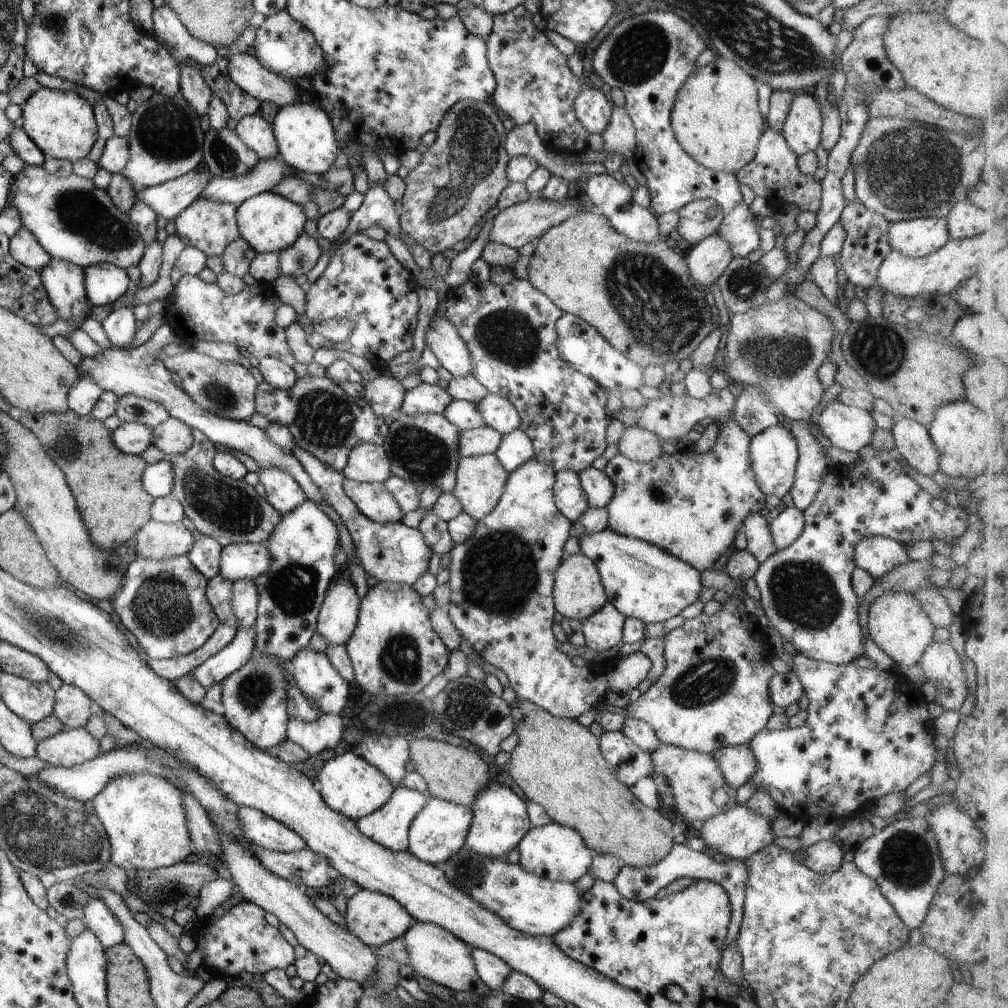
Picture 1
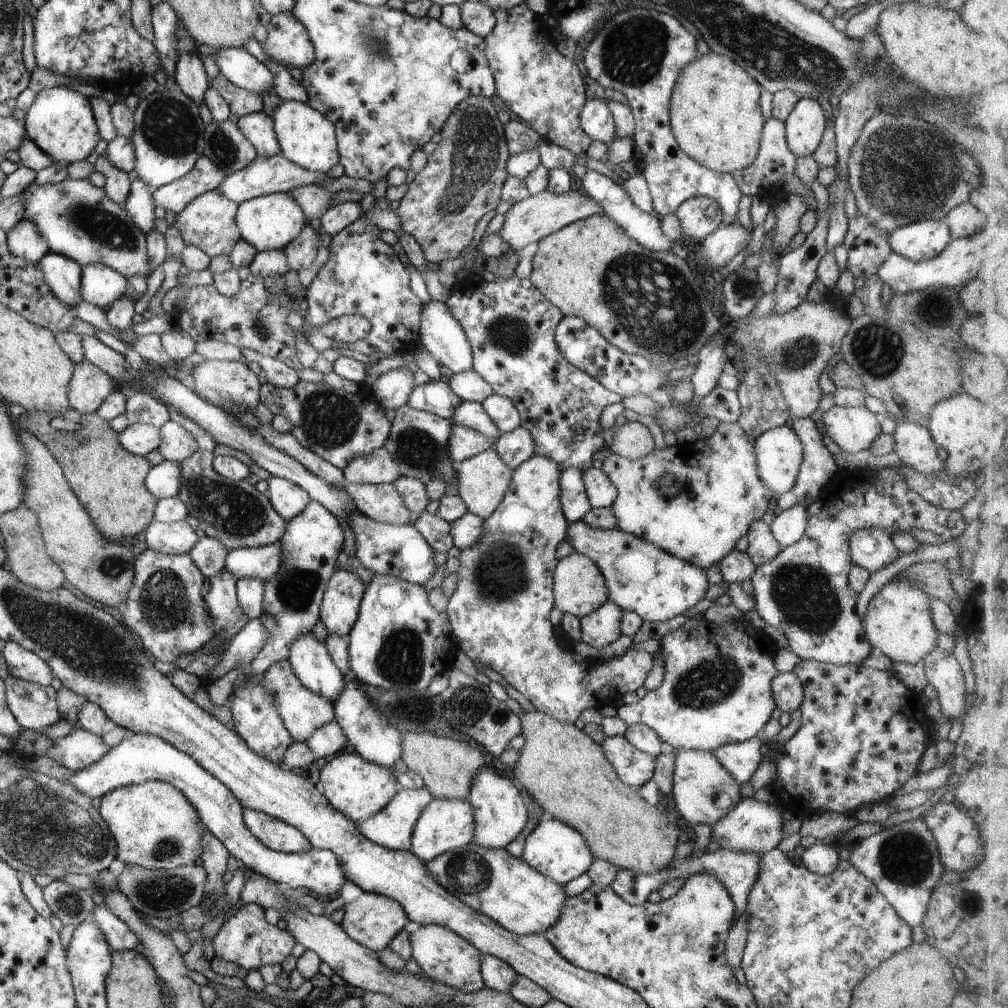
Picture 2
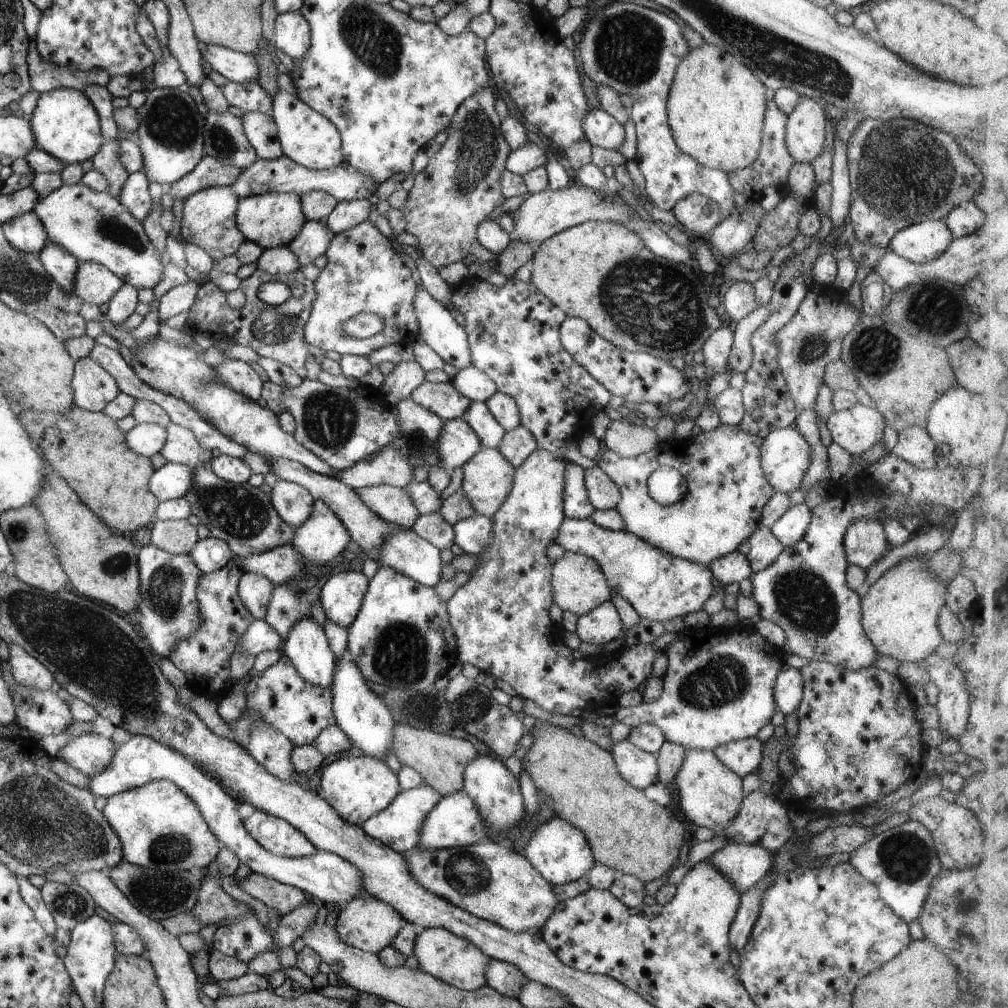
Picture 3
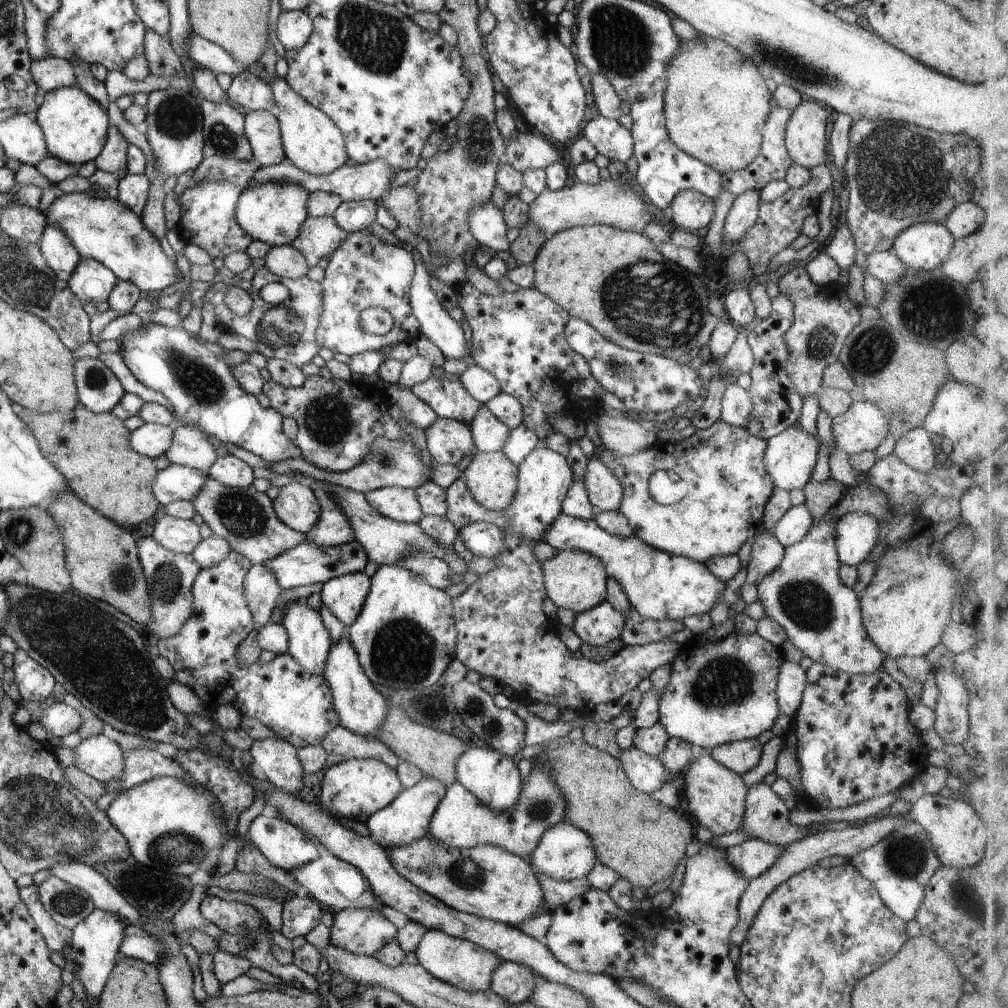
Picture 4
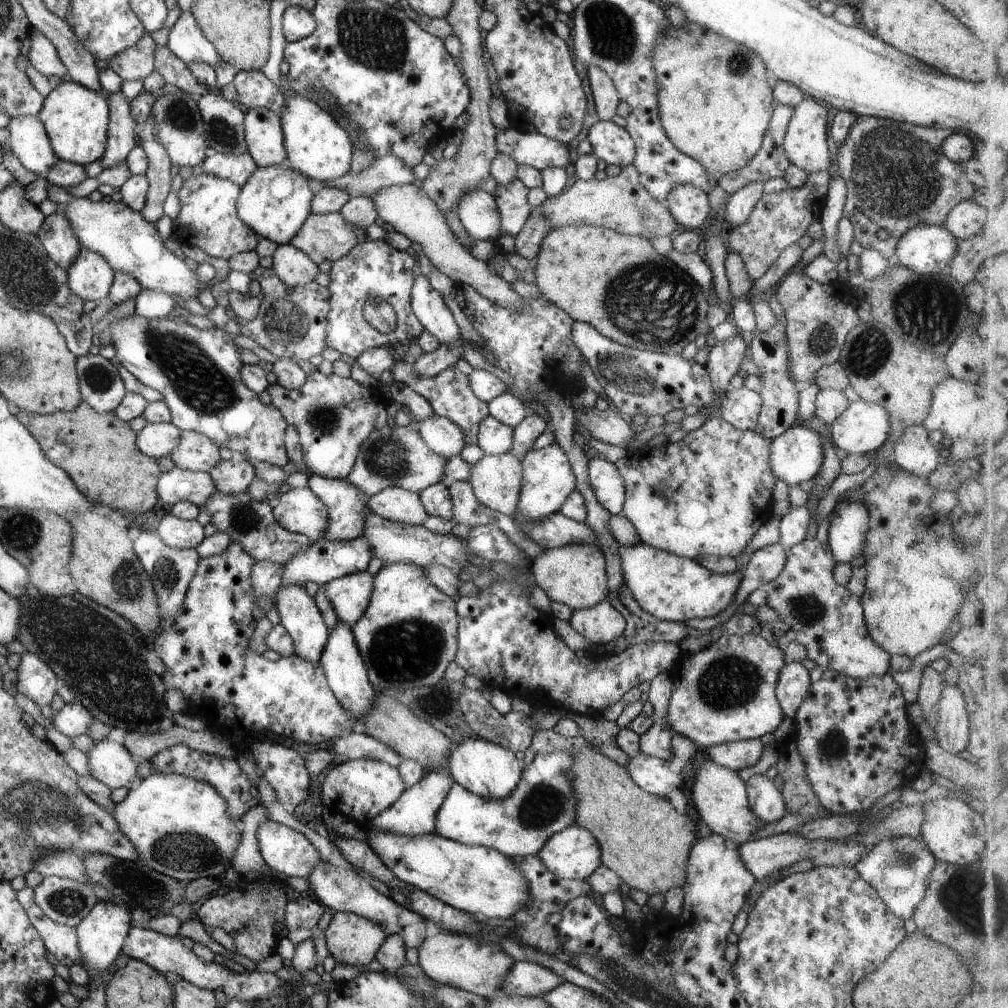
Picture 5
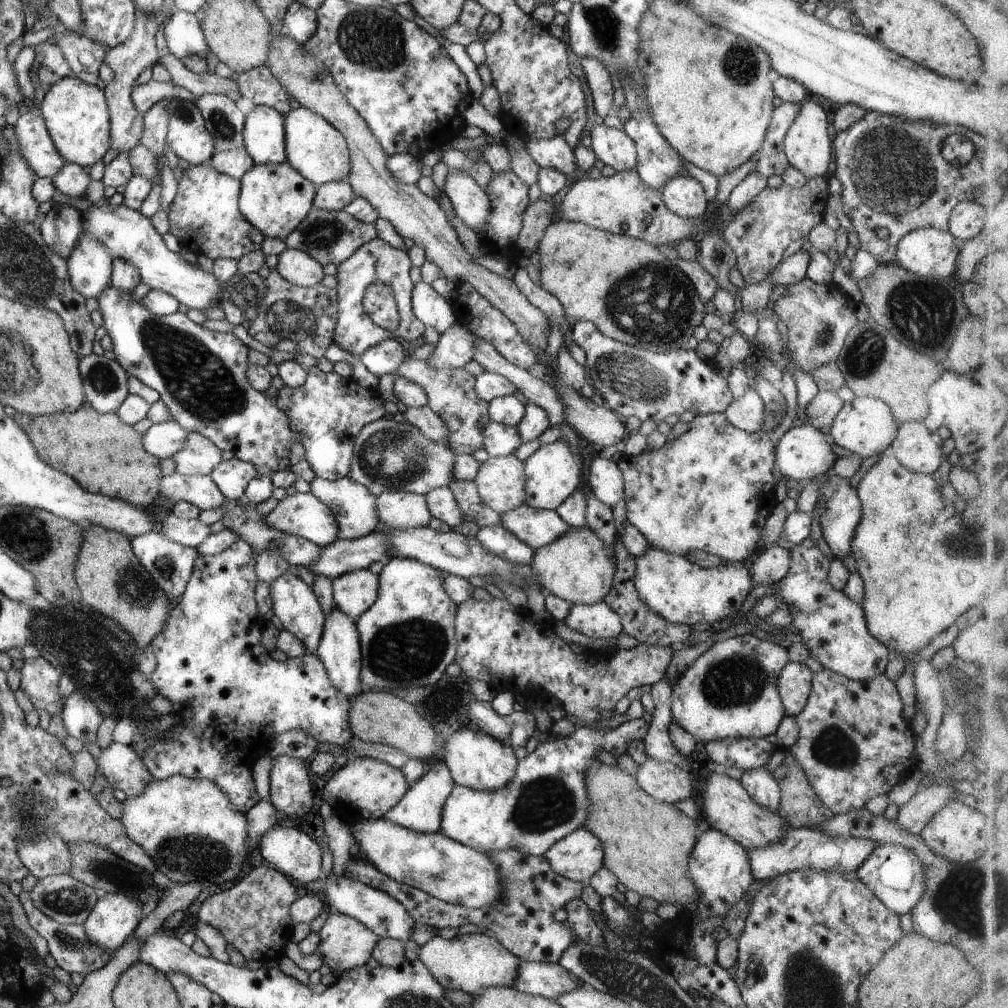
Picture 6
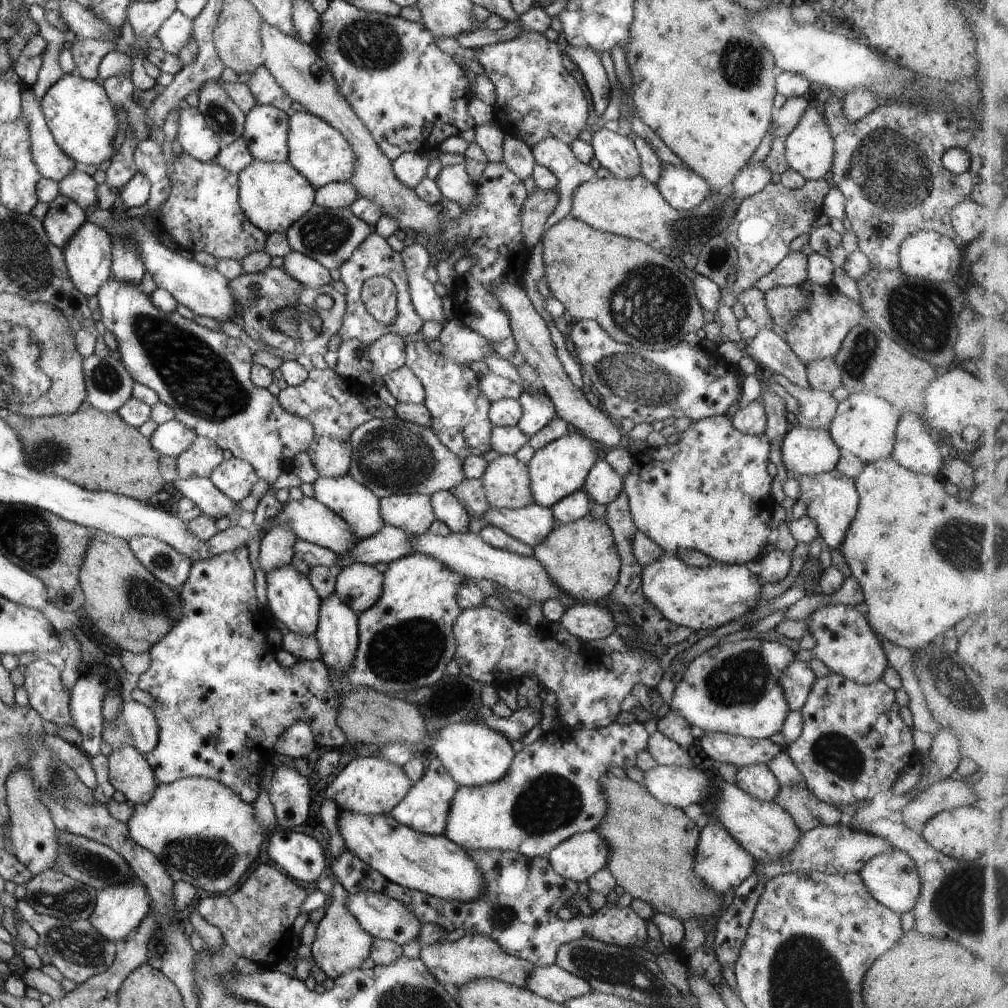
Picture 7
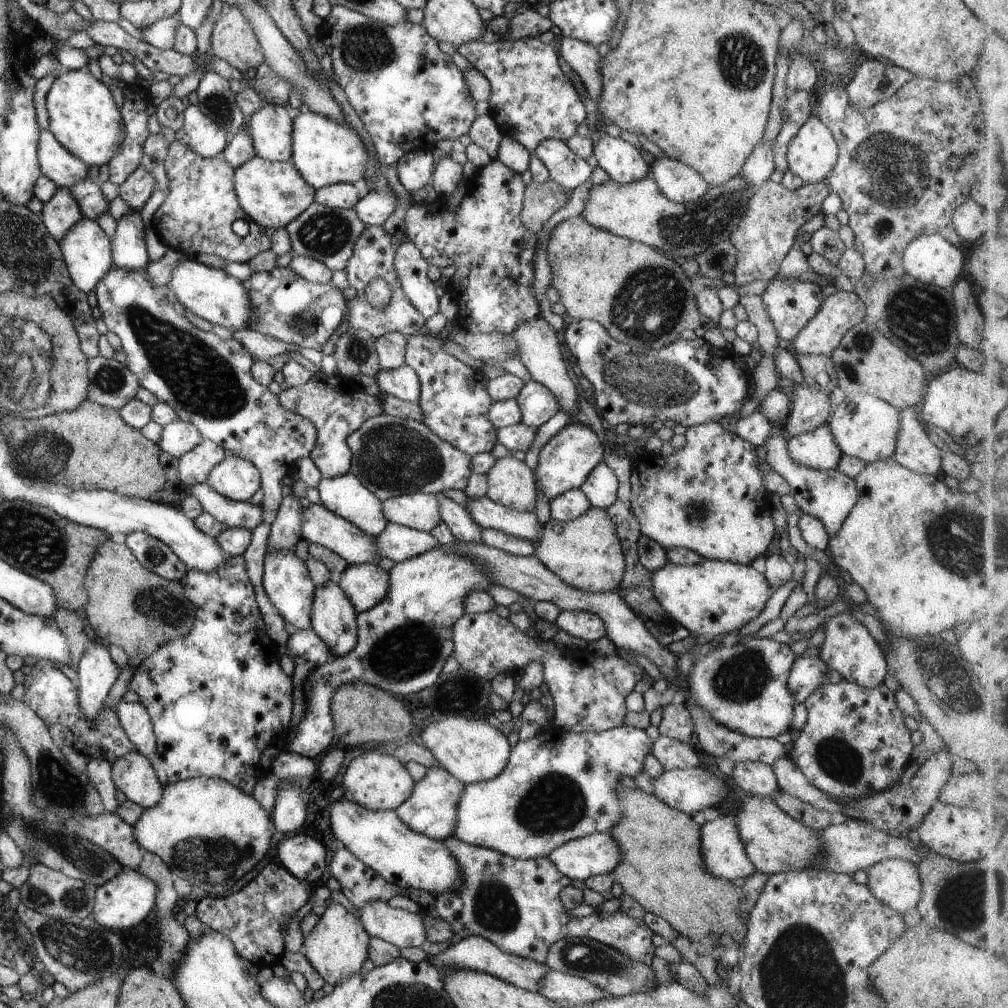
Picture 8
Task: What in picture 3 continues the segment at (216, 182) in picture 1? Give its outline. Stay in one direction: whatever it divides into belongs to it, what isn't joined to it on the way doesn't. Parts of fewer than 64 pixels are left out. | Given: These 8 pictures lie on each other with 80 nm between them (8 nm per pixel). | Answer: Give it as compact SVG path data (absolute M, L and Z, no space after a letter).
M286 156L275 160L258 158L254 164L250 164L242 170L242 174L236 178L236 182L230 184L230 188L236 192L239 199L272 192L294 192L302 195L308 192L323 191L334 196L339 202L357 199L375 200L375 192L378 187L379 184L374 184L374 178L370 178L368 174L356 172L356 170L348 168L345 164L330 170L312 171L295 164Z

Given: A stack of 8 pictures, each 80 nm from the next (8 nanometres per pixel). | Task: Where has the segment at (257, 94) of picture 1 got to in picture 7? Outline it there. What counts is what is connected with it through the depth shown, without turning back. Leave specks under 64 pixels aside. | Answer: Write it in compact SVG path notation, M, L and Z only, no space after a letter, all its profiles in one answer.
M175 11L167 19L159 32L155 36L160 40L162 49L172 55L178 55L180 50L191 40L193 21L189 20L184 14Z

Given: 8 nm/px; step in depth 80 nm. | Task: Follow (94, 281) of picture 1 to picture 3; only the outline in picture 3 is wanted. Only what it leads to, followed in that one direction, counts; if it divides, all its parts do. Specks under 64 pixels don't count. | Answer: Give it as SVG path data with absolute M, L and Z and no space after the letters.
M80 262L73 294L83 303L100 307L113 299L124 283L121 277L110 272L104 265L96 262Z

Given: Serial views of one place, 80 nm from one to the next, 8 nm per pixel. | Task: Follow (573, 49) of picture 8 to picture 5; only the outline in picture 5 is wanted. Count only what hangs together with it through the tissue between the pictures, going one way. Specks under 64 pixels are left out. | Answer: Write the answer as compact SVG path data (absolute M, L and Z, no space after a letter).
M594 66L588 67L588 82L600 120L611 121L621 102L614 82L602 70Z

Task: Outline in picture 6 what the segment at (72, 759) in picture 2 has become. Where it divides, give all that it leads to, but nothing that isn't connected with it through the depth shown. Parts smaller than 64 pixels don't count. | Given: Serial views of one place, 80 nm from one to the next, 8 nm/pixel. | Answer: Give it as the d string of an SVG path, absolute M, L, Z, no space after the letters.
M112 741L107 749L101 750L96 765L112 790L119 788L128 797L140 796L153 779L132 745Z

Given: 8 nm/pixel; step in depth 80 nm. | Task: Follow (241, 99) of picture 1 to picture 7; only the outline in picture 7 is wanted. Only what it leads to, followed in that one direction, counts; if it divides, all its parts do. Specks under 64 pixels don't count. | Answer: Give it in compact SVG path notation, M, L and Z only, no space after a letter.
M263 65L250 76L242 77L242 81L250 88L257 104L271 105L283 112L291 108L293 101Z

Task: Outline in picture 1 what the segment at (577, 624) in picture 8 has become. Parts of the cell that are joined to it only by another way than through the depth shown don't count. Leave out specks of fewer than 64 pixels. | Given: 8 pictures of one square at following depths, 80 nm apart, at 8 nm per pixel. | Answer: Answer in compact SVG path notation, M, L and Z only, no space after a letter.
M607 602L598 612L582 621L585 646L596 652L609 650L623 640L625 617Z

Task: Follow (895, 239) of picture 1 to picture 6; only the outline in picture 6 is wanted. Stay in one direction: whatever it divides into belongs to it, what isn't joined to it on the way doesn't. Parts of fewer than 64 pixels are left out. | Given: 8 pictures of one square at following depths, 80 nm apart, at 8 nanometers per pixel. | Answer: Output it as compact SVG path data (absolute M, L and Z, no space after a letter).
M931 227L918 228L908 232L898 242L895 264L917 276L946 279L955 276L958 252L959 241L949 231L944 232Z

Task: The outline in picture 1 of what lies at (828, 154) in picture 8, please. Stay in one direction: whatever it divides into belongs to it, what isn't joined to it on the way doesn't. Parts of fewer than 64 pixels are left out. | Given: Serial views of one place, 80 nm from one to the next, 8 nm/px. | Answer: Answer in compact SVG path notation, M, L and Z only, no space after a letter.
M795 94L782 135L788 147L797 155L813 152L821 143L822 114L813 94Z

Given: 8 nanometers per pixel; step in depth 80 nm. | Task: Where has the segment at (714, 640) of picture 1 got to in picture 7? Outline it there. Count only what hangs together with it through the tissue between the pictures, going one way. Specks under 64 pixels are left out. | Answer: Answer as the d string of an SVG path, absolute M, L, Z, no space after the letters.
M745 635L723 639L689 664L669 706L671 710L681 712L690 726L698 726L705 733L723 732L749 739L770 739L782 731L791 710L782 690L781 678L792 661L792 649L778 641L758 640L755 636Z

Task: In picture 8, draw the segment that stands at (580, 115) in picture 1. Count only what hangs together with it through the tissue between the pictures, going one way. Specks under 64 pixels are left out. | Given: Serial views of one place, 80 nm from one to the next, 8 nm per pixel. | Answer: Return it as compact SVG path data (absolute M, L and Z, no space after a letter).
M606 132L594 137L594 156L609 179L619 184L631 184L650 176L642 154L621 137L614 138Z

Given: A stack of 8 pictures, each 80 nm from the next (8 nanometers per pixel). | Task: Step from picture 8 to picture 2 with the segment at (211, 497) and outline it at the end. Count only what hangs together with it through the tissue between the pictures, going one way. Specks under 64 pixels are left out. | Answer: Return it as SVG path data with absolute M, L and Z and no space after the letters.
M164 459L146 476L145 485L157 499L176 497L180 492L180 463Z

